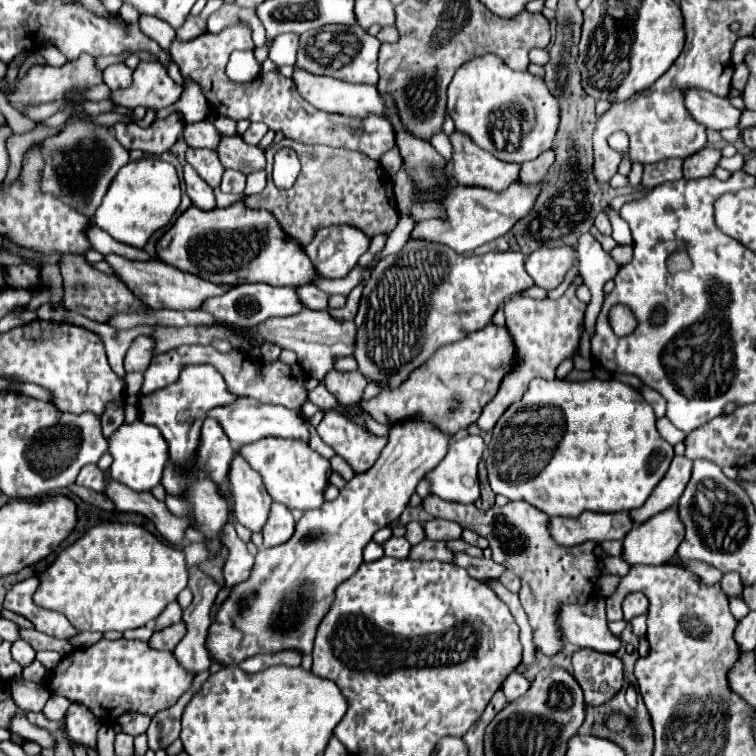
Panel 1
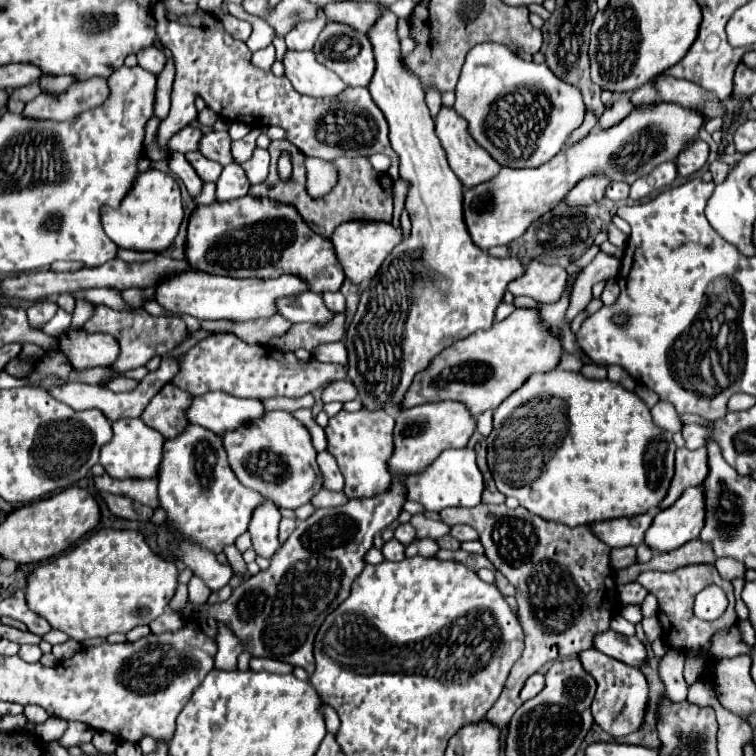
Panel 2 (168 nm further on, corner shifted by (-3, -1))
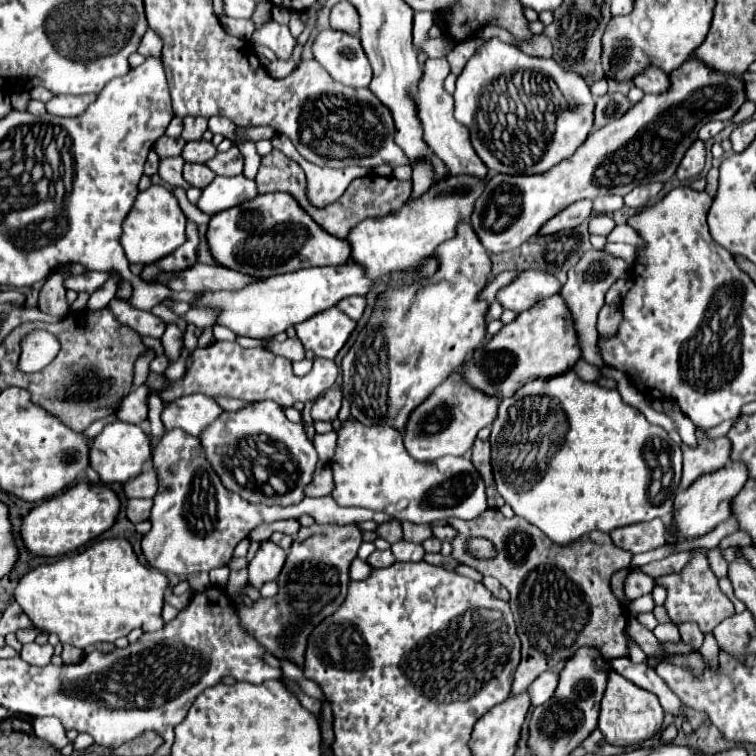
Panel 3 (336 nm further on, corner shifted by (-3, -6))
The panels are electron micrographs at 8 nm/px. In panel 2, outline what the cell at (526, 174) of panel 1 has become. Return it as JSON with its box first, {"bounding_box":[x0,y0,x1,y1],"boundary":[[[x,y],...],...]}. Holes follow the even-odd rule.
{"bounding_box":[567,112,597,146],"boundary":[[[587,112],[585,114],[585,120],[583,120],[583,124],[569,136],[569,142],[567,142],[567,146],[571,146],[571,144],[577,144],[579,140],[583,140],[593,128],[595,128],[595,124],[597,124],[597,118],[591,114],[591,112]]]}

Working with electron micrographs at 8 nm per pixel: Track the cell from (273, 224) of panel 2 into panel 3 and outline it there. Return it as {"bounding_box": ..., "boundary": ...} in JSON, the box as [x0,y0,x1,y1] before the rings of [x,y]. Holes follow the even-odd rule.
{"bounding_box":[207,193,351,277],"boundary":[[[289,193],[257,195],[253,201],[217,213],[209,223],[207,241],[219,265],[255,277],[273,277],[305,267],[343,265],[351,257],[347,241],[325,233]]]}

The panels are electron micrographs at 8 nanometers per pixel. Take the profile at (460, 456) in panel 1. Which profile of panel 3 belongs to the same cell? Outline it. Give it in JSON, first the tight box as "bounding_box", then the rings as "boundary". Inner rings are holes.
{"bounding_box":[331,419,487,525],"boundary":[[[347,419],[343,427],[337,431],[337,451],[331,461],[333,471],[333,497],[339,507],[365,507],[371,511],[383,511],[397,521],[411,521],[411,523],[427,523],[433,525],[435,521],[443,521],[449,517],[457,519],[475,519],[487,509],[487,495],[485,495],[485,481],[473,463],[465,457],[441,457],[437,461],[415,461],[407,455],[403,445],[403,435],[391,425],[373,425],[365,427],[355,419]]]}

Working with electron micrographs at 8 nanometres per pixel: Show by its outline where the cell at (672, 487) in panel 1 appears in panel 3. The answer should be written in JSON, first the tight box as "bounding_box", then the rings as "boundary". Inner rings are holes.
{"bounding_box":[681,429,731,489],"boundary":[[[699,429],[695,433],[697,433],[697,447],[695,449],[681,443],[681,451],[683,451],[683,479],[681,479],[681,485],[685,489],[701,473],[711,473],[711,471],[727,465],[729,455],[731,455],[729,437],[719,437],[717,441],[699,441]]]}

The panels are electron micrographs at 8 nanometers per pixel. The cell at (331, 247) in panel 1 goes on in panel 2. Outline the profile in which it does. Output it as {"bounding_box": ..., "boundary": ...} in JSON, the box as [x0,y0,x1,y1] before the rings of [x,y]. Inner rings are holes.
{"bounding_box":[329,220,401,284],"boundary":[[[353,220],[353,222],[345,222],[339,228],[335,228],[335,232],[333,232],[333,236],[329,240],[331,240],[333,248],[335,248],[335,256],[337,256],[339,264],[345,270],[345,276],[353,284],[361,284],[361,282],[365,282],[365,280],[375,276],[375,272],[379,270],[381,262],[401,242],[401,228],[393,228],[387,222]]]}

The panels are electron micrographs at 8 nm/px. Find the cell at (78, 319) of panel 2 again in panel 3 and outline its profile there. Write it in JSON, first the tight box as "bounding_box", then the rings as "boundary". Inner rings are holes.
{"bounding_box":[87,273,121,311],"boundary":[[[111,273],[111,281],[107,281],[103,287],[99,287],[99,289],[91,295],[91,299],[89,299],[89,303],[87,303],[87,309],[89,309],[89,311],[95,311],[95,309],[101,309],[101,307],[107,307],[109,301],[115,297],[115,289],[117,289],[119,281],[121,281],[119,273]]]}

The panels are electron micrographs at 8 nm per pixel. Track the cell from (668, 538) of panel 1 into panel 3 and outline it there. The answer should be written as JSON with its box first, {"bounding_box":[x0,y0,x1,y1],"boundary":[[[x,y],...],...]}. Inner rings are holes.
{"bounding_box":[673,463,749,539],"boundary":[[[729,463],[723,469],[697,477],[691,487],[687,487],[675,497],[675,511],[673,511],[675,533],[683,539],[695,539],[715,529],[719,523],[723,523],[731,515],[729,511],[731,501],[735,499],[735,493],[743,489],[747,479],[749,479],[749,473],[747,473],[747,465],[743,463]]]}

